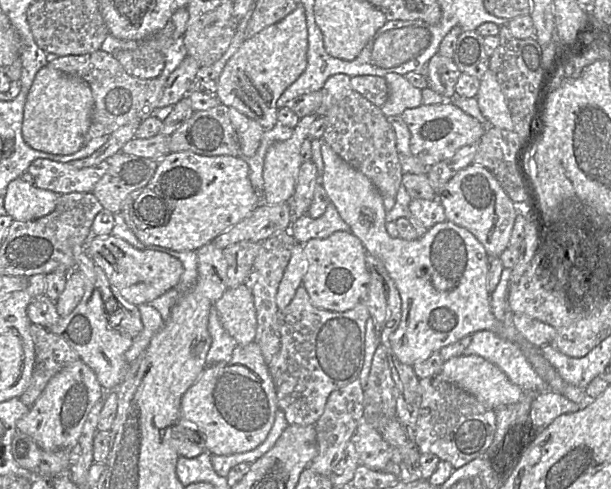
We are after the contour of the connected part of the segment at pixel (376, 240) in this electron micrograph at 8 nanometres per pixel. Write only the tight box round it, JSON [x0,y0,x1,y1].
[321,139,595,409]

